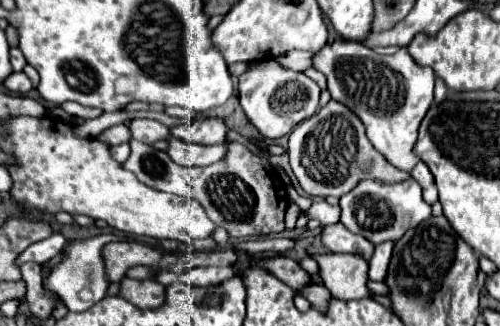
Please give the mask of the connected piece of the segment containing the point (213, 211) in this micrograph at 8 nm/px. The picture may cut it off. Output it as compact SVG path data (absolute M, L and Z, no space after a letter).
M130 141L132 155L124 163L142 183L152 189L196 199L206 215L228 231L230 237L252 237L284 231L284 211L288 207L286 185L278 177L266 155L252 153L246 145L228 143L228 155L208 167L182 167L174 163L166 151L158 151L152 145Z

